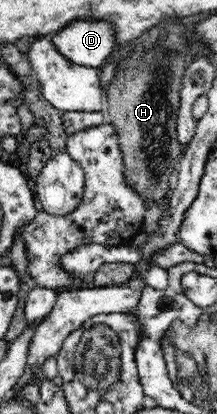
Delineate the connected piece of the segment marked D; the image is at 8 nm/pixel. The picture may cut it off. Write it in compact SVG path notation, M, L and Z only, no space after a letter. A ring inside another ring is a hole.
M76 18L50 38L54 47L76 65L101 68L117 47L113 22L101 18Z

